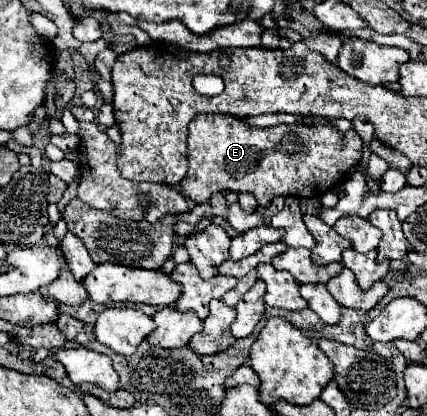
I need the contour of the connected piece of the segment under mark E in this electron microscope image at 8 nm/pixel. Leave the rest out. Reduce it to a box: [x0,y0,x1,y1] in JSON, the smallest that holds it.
[180,114,362,206]

